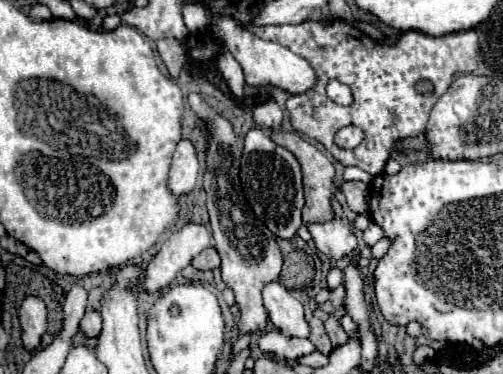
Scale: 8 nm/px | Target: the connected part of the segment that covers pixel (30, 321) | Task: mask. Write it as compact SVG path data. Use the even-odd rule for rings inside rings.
M26 296L20 306L20 324L22 324L22 344L28 352L40 346L42 334L46 332L48 318L46 318L46 304L38 296Z

